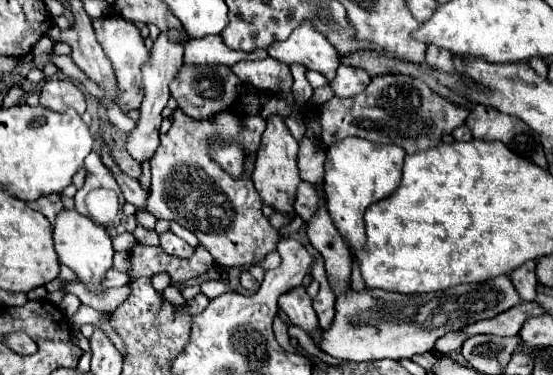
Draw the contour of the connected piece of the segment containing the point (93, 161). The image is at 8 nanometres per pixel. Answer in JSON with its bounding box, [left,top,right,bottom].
[75,153,125,215]

